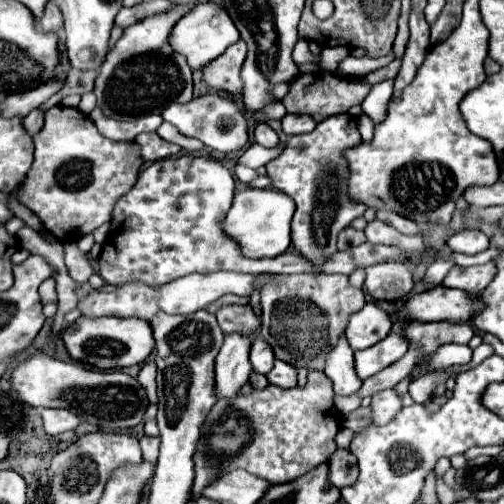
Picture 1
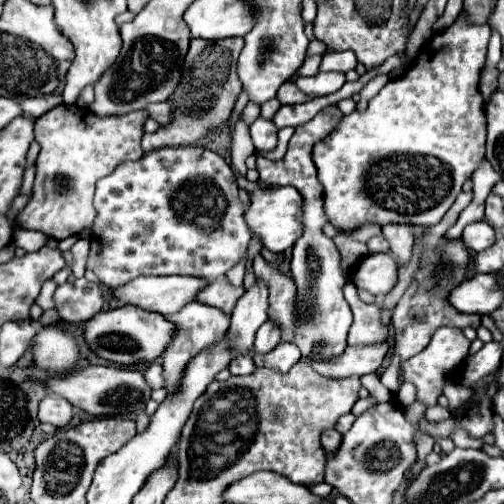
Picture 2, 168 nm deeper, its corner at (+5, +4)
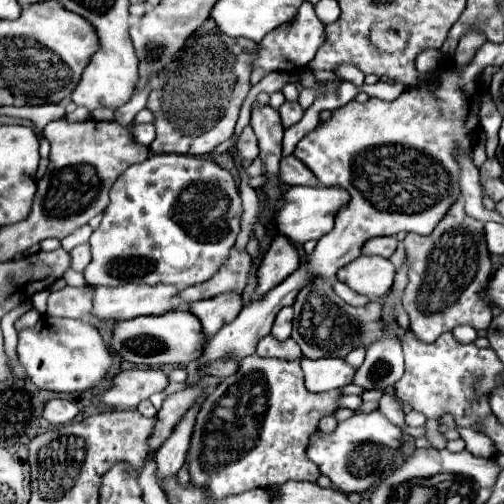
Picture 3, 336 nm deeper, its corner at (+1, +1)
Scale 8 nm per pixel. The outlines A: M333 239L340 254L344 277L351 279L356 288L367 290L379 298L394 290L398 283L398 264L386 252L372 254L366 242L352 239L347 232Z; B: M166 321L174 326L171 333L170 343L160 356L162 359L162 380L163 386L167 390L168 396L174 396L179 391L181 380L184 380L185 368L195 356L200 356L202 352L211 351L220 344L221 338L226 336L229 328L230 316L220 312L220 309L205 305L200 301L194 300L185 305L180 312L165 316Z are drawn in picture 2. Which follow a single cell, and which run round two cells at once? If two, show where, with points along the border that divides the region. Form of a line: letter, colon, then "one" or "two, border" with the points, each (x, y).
A: two, border (371, 255), (364, 257), (353, 268), (350, 274), (351, 278)
B: one

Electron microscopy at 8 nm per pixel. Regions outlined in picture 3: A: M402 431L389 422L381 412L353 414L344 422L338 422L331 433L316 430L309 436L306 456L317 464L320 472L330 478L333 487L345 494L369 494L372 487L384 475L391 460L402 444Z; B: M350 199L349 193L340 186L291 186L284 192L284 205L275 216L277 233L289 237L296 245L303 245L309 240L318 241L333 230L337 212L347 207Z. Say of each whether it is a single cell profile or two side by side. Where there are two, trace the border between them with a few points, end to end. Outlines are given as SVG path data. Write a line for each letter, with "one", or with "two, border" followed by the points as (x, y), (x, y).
A: one
B: one

